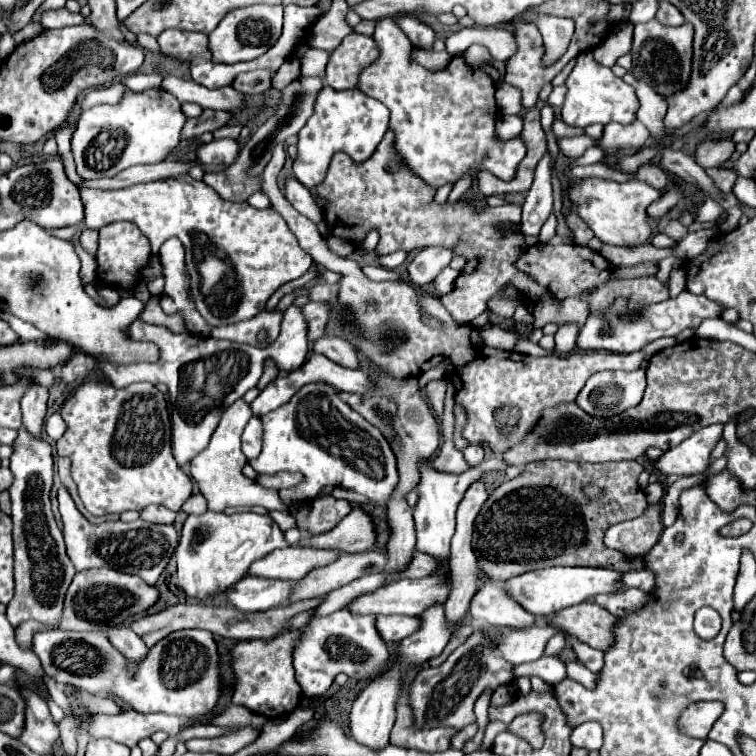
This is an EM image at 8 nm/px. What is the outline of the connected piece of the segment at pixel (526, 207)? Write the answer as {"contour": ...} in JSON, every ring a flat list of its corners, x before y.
{"contour":[[547,151,535,167,535,179,523,203,521,229,525,235,539,235,539,229,543,227,543,223,553,211,551,169,553,169,553,157]]}

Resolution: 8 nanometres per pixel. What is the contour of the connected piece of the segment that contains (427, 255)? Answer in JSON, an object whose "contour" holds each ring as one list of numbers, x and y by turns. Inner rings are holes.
{"contour":[[425,247,421,251,417,251,417,255,413,257,413,261,407,267,409,273,409,281,417,287,429,285,435,275,449,265,453,253,447,247]]}

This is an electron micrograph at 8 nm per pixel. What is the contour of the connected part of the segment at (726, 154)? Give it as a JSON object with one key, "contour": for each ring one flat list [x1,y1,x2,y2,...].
{"contour":[[723,137,723,141,703,141,697,147,695,161,699,161,701,167,719,167,725,163,735,151,735,145,731,137]]}

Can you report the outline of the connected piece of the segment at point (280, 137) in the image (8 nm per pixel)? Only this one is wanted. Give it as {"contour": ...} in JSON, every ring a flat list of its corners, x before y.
{"contour":[[297,79,295,83,285,87,281,91,281,105,277,107,275,115,271,115,267,119,267,123,263,127,259,127,249,137,245,147,241,149,241,161,237,159,223,173,209,173,209,175,205,175,203,183,209,185,211,189,215,189,219,193,219,197,223,197,225,201,245,201,251,193,259,191,259,175,265,169,267,161,271,159,271,151,273,151,275,143,283,143,287,137,299,133,299,129,305,125,305,121,313,113,313,103,315,103,317,91,321,87,323,87,321,79]]}

